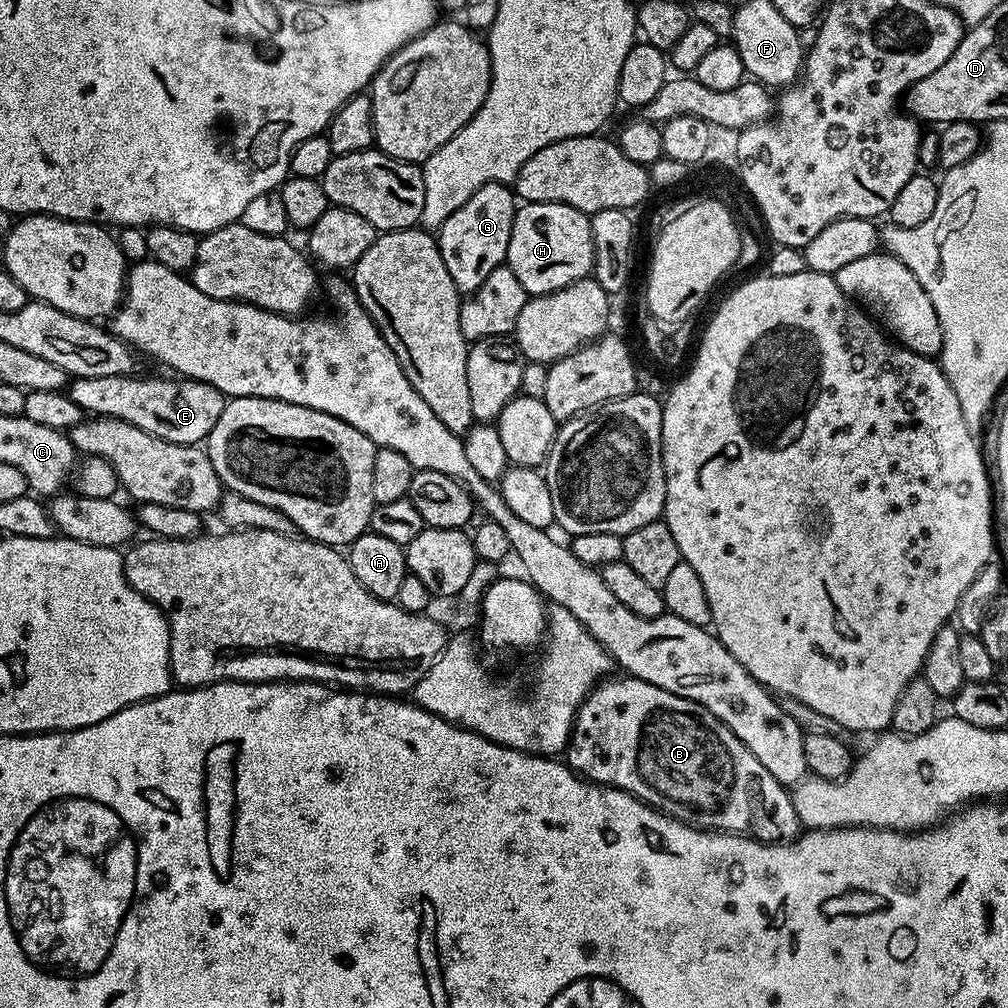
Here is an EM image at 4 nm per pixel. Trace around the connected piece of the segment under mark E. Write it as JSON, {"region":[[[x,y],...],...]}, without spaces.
{"region":[[[106,374],[106,378],[90,378],[89,376],[77,376],[67,385],[66,391],[70,399],[80,408],[81,413],[89,417],[105,416],[106,418],[118,418],[122,422],[130,422],[138,426],[138,430],[146,430],[166,442],[175,444],[195,444],[207,441],[210,430],[222,418],[222,410],[226,403],[224,393],[201,380],[189,380],[187,378],[172,378],[167,380],[164,376],[115,376]]]}

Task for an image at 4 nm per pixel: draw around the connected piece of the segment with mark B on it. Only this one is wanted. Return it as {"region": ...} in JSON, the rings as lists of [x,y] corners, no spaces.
{"region":[[[635,678],[623,679],[609,679],[593,688],[588,693],[588,699],[585,700],[584,705],[576,711],[576,720],[572,723],[572,737],[568,739],[566,749],[566,763],[573,772],[583,776],[585,780],[592,781],[593,784],[604,784],[608,788],[618,787],[624,792],[630,793],[631,796],[637,796],[642,802],[646,802],[649,808],[656,808],[665,816],[673,816],[681,824],[689,824],[697,830],[751,833],[755,839],[765,842],[791,842],[801,835],[802,825],[792,805],[789,789],[773,778],[770,770],[766,770],[766,766],[762,766],[762,762],[758,762],[758,758],[754,758],[754,754],[750,754],[750,750],[746,750],[744,743],[721,720],[714,718],[714,714],[710,714],[700,704],[695,704],[693,700],[678,698],[678,694],[670,694],[670,690],[662,690],[658,686]]]}

